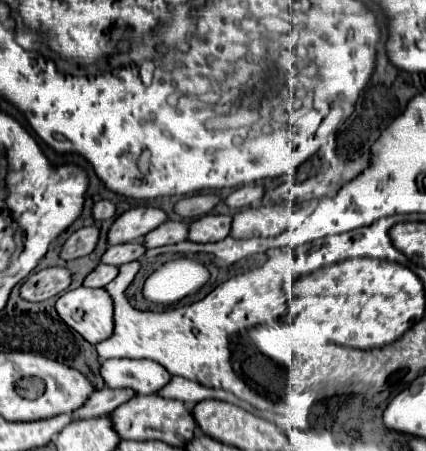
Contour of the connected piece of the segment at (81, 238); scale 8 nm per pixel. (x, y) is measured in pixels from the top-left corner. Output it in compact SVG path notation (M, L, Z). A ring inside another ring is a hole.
M97 225L81 227L75 233L71 233L71 237L65 241L61 257L65 261L69 261L69 259L77 259L77 257L89 255L95 249L97 241L99 241L99 227Z

